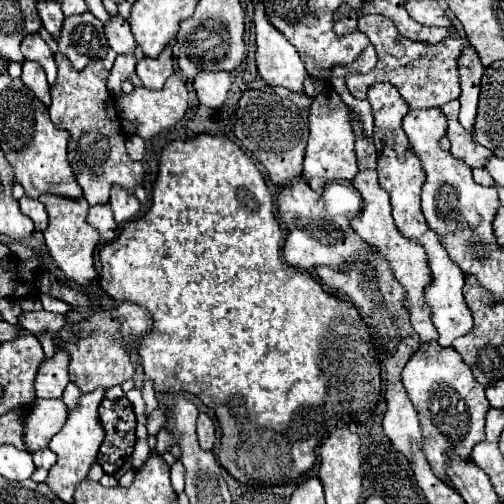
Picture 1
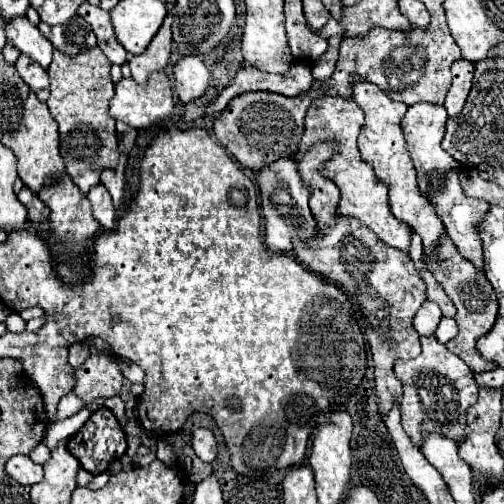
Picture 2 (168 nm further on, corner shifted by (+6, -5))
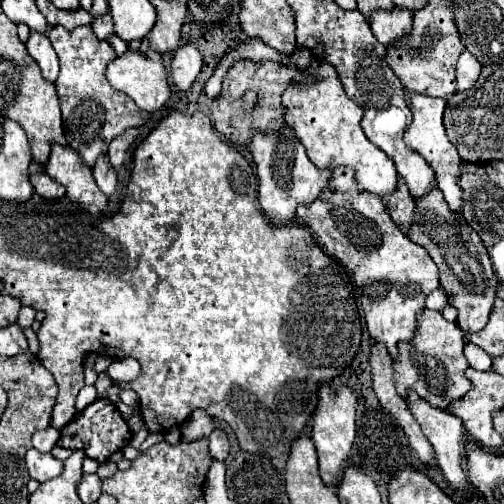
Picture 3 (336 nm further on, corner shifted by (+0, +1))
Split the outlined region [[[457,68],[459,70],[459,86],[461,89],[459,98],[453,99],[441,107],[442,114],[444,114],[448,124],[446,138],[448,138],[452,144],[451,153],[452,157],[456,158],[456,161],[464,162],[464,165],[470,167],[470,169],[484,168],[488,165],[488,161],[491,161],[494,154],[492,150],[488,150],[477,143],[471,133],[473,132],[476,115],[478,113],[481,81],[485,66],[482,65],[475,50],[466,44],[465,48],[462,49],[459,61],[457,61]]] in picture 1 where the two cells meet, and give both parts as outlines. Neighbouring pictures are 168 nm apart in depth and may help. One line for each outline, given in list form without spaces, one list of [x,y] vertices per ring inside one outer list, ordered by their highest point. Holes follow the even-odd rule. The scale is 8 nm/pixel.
[[[466,44],[462,49],[459,61],[457,61],[457,68],[461,89],[459,122],[466,131],[472,133],[478,113],[481,81],[485,66],[482,65],[475,50]]]
[[[459,98],[442,105],[441,111],[448,124],[446,138],[452,144],[452,157],[456,158],[456,161],[464,162],[464,165],[470,167],[470,169],[486,167],[494,154],[492,150],[488,150],[477,143],[475,137],[472,137],[472,134],[460,124]]]

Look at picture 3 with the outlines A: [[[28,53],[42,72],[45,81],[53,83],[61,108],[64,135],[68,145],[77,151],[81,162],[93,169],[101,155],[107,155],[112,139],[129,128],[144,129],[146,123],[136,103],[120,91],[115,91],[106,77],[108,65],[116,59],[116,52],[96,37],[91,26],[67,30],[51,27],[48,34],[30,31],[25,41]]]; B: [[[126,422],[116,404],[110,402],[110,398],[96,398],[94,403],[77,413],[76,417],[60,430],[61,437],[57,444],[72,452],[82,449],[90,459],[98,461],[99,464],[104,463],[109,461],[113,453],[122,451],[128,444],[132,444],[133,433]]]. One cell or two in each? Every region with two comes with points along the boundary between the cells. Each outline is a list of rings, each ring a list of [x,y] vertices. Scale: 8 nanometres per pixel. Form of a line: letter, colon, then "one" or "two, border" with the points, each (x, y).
A: two, border (47, 34), (47, 38), (58, 59), (58, 73), (54, 83)
B: one

